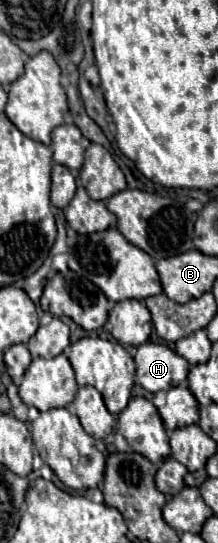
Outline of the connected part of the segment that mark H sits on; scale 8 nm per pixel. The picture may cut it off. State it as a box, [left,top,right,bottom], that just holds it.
[134,342,188,394]

